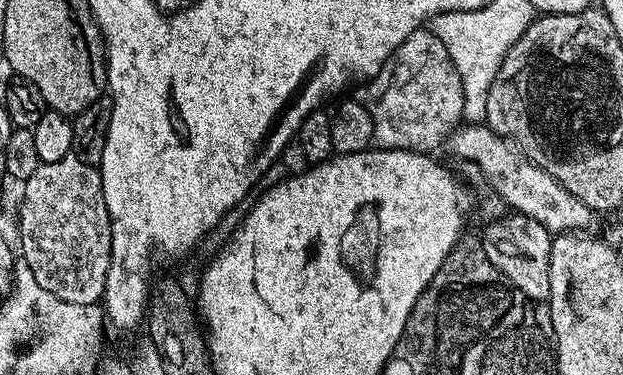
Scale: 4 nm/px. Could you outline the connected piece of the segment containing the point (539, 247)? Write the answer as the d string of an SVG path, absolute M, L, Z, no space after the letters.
M507 214L502 218L490 221L484 232L481 232L483 249L494 266L507 281L517 290L521 290L532 302L546 301L551 295L549 278L549 258L551 257L552 233L536 220L527 216Z

